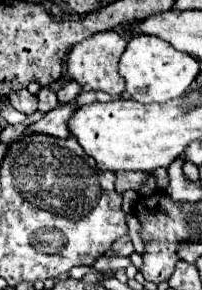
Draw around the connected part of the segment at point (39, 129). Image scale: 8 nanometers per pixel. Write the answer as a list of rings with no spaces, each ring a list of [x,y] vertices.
[[[59,103],[55,109],[51,109],[41,121],[29,125],[27,133],[47,133],[55,137],[69,137],[69,125],[67,121],[75,115],[77,103]]]

